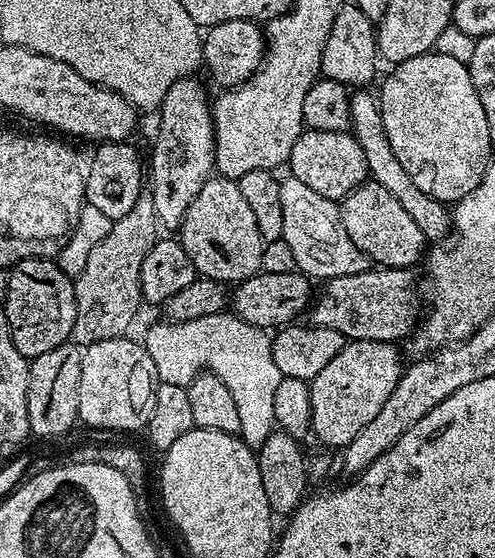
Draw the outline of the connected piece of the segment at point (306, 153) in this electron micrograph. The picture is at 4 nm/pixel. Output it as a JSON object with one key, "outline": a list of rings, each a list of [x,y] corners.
{"outline":[[[304,130],[301,132],[296,138],[296,146],[292,146],[288,172],[300,182],[304,182],[304,186],[316,190],[316,194],[321,194],[322,197],[335,202],[345,200],[349,192],[365,184],[368,179],[364,150],[360,150],[360,142],[356,142],[356,138],[349,131]]]}

